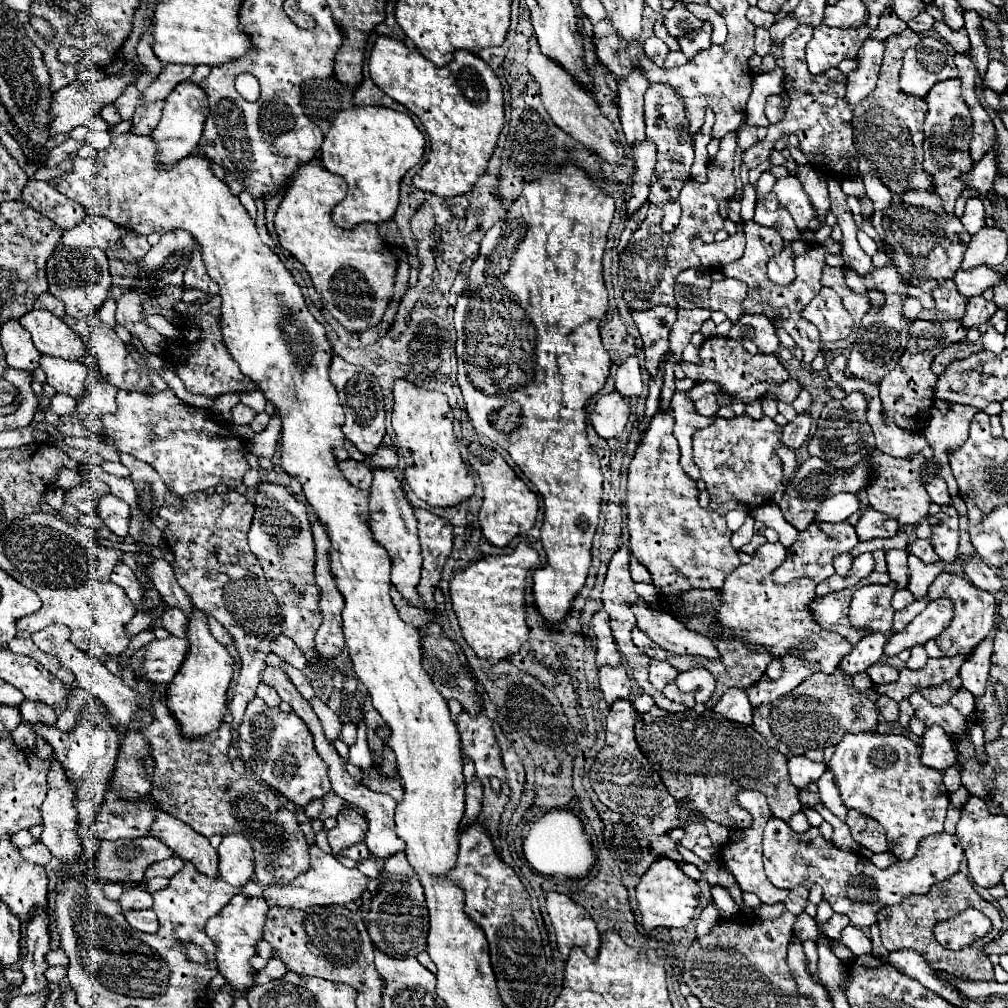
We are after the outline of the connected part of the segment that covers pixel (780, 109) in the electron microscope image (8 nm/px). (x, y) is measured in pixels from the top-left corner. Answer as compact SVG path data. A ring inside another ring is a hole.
M771 95L767 99L765 115L767 115L769 123L779 123L785 117L785 105L783 105L783 99L779 95Z

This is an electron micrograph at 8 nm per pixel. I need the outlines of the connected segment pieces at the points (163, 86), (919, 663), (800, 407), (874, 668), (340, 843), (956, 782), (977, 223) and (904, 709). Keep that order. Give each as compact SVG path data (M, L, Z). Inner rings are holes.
M165 65L159 77L147 87L143 101L151 103L151 101L167 99L167 95L177 87L177 83L187 81L193 71L195 71L193 65Z
M917 645L910 650L910 658L907 667L911 670L919 670L924 667L928 660L927 652L923 645Z
M801 389L799 397L797 397L791 405L795 407L797 413L805 413L805 411L809 411L809 407L811 407L811 395L809 395L809 391L807 391L807 389Z
M875 663L875 665L871 665L865 673L867 673L867 675L873 679L873 683L877 683L877 685L881 685L881 683L893 683L893 681L897 681L897 677L899 677L899 671L897 671L895 667L885 665L885 663Z
M343 809L337 817L337 825L327 831L327 839L333 849L333 855L337 857L339 851L343 851L345 847L363 841L365 829L367 829L367 821L363 815L355 813L353 809Z
M957 763L957 765L943 771L943 783L949 789L949 793L953 793L953 791L957 791L961 787L961 769L963 767Z
M967 199L967 207L961 217L961 223L971 235L977 233L985 225L985 209L981 199Z
M903 699L903 701L899 703L899 707L901 707L901 717L899 717L899 723L907 729L907 727L909 727L911 717L915 715L915 711L913 711L913 707L911 707L911 703L909 703L907 699Z

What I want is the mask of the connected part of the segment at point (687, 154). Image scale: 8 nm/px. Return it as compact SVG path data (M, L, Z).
M657 83L651 85L645 93L645 121L647 121L647 137L655 141L657 145L657 167L651 179L651 191L649 201L664 212L663 229L671 231L679 223L681 209L679 209L679 189L683 189L685 181L691 179L691 163L693 163L693 139L679 139L681 127L687 125L687 113L683 107L683 99L677 91L673 91L669 85Z

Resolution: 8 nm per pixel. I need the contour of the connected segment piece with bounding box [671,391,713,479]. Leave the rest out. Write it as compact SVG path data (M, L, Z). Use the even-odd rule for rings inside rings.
M677 391L675 399L671 399L671 409L675 413L675 427L673 427L673 435L679 441L681 447L681 467L683 471L697 479L699 477L699 469L693 463L693 449L691 449L691 435L697 429L703 429L707 425L711 425L713 419L707 419L703 415L695 415L693 403L685 397L685 393Z

